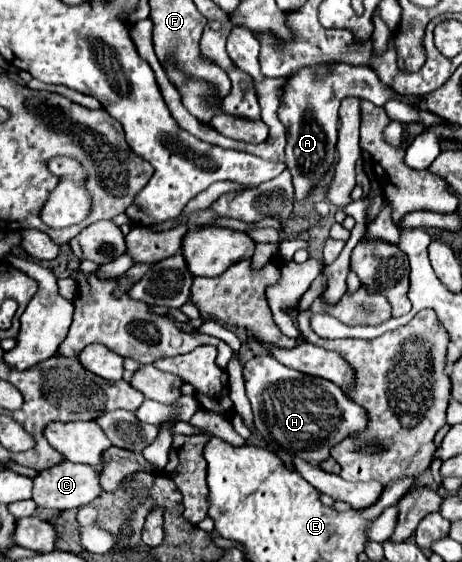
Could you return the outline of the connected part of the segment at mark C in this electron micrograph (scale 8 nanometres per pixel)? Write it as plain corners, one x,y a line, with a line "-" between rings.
62,460
60,464
40,470
36,478
32,478
32,500
42,506
42,508
52,508
52,510
66,510
66,508
78,508
82,504
92,502
96,496
102,494
100,482
98,482
98,472
94,466
88,464
72,464
68,460

